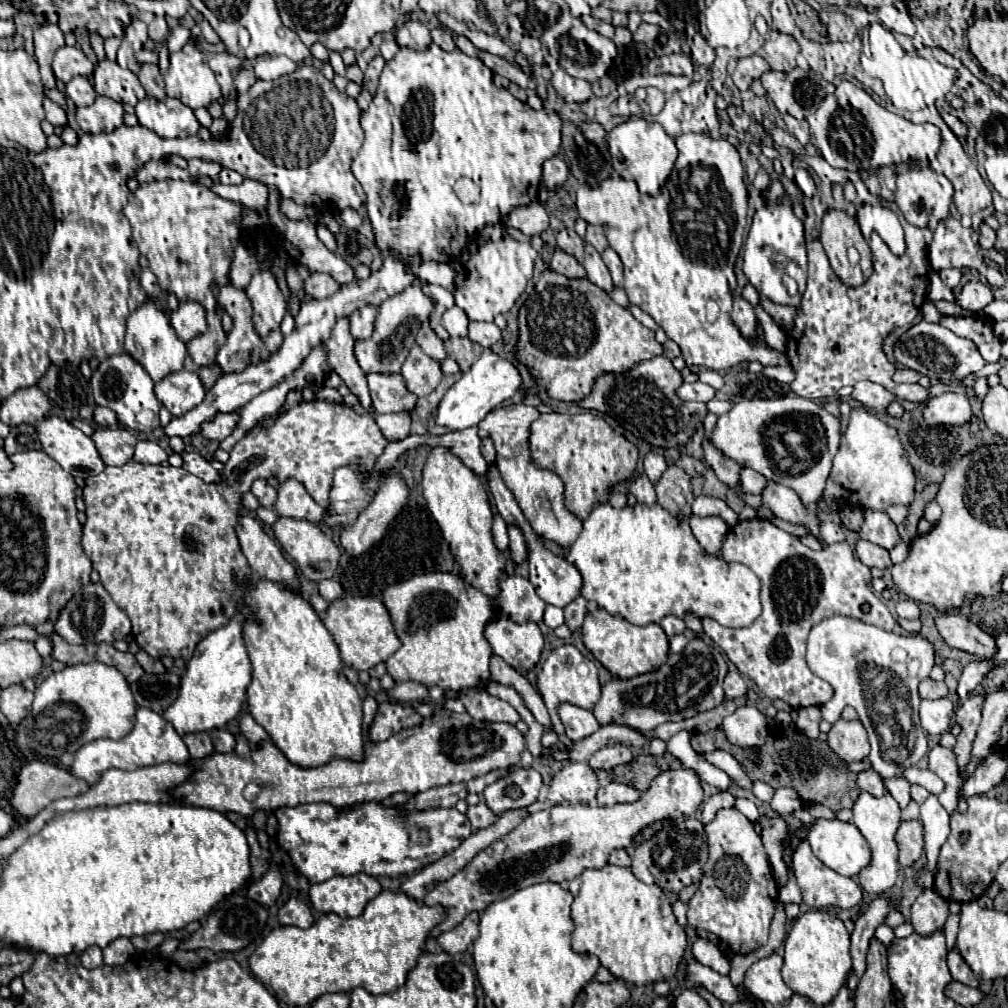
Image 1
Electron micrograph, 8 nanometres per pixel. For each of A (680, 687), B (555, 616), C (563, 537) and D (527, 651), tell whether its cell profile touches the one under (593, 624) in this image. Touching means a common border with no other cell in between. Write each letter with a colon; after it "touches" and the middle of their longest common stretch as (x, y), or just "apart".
A: touches (644, 672)
B: apart
C: apart
D: apart

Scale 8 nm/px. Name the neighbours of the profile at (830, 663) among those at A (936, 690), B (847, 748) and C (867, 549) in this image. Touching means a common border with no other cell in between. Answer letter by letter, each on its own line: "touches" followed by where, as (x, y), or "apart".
A: touches (918, 688)
B: touches (862, 724)
C: apart

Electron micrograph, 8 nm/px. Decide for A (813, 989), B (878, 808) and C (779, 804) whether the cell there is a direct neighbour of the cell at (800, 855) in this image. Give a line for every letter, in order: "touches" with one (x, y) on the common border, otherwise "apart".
A: touches (819, 909)
B: touches (860, 885)
C: apart

